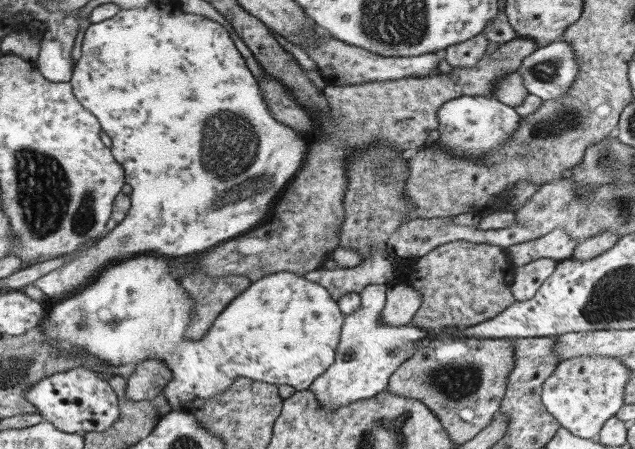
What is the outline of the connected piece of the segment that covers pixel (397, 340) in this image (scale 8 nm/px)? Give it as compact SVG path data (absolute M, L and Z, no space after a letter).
M366 284L358 294L361 297L359 309L343 315L340 339L335 347L333 362L326 371L307 387L323 409L344 407L353 401L374 397L385 389L393 371L422 347L428 331L407 325L386 325L379 321L380 310L385 304L385 284Z

